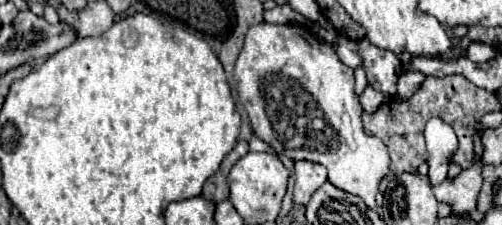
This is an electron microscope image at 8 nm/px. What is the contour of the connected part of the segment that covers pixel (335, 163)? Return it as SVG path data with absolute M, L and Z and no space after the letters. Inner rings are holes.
M259 23L245 37L233 79L259 139L291 161L307 159L325 165L333 185L359 195L369 209L375 209L375 195L389 167L389 153L383 141L365 135L353 69L337 57L329 43L297 25ZM319 117L323 125L315 123Z

